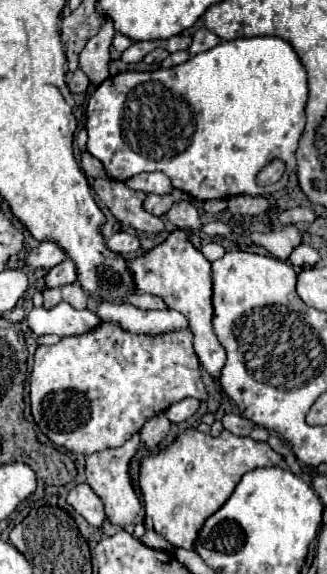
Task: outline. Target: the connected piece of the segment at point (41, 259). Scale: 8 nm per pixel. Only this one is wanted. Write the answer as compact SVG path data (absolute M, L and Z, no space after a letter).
M46 240L46 242L40 242L36 248L30 250L26 264L28 264L30 270L40 270L40 268L50 270L56 264L60 264L60 260L64 260L64 258L66 256L64 256L62 248L58 244L54 244L54 242Z

